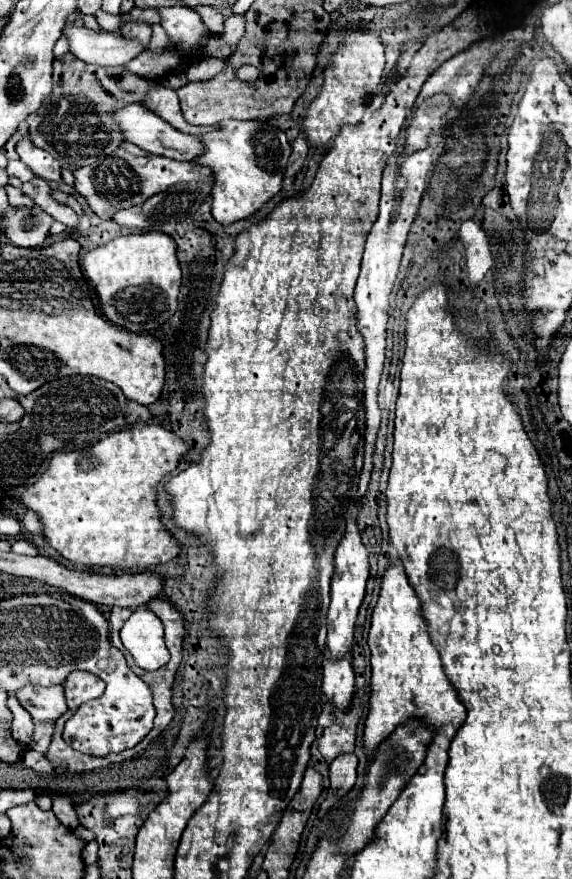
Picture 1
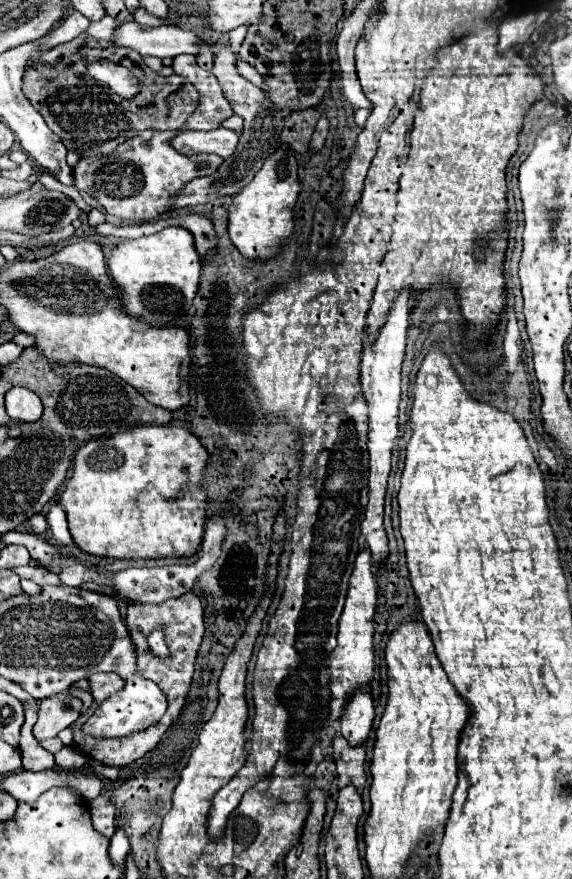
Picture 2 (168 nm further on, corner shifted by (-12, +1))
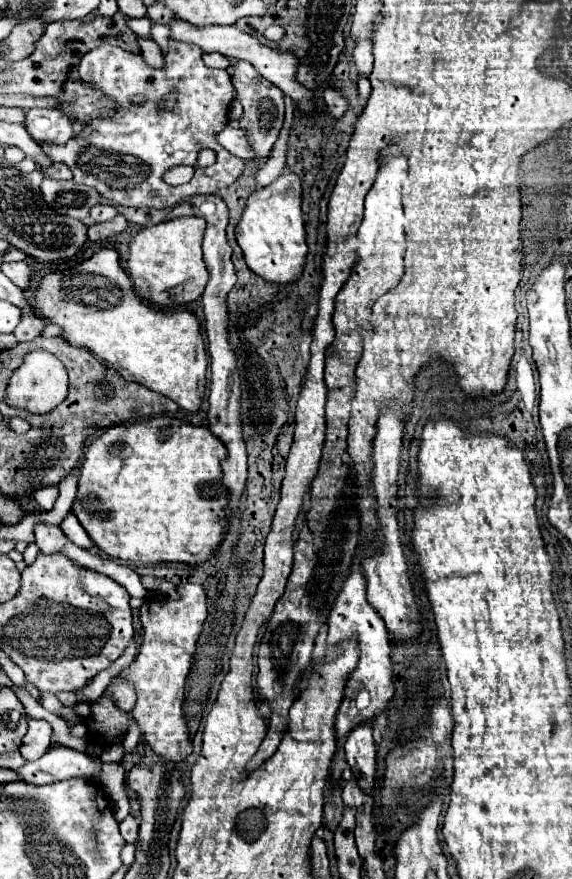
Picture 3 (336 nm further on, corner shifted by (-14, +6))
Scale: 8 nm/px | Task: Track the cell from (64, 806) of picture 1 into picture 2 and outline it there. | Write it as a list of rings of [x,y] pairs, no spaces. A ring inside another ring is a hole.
[[[25,704],[25,722],[21,728],[21,742],[19,742],[19,752],[23,758],[23,768],[25,770],[47,770],[55,766],[53,754],[41,748],[41,744],[33,736],[33,726],[37,722],[37,708],[31,704]]]

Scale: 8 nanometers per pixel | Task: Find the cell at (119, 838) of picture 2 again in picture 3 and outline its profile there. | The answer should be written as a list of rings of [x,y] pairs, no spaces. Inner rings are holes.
[[[103,763],[103,787],[113,799],[113,815],[121,823],[129,815],[129,799],[125,793],[125,767],[121,763]]]

